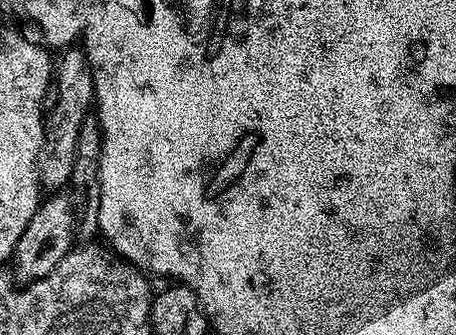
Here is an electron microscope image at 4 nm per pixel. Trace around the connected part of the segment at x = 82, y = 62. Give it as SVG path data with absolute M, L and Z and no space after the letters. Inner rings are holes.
M68 48L54 66L54 98L56 103L47 107L44 119L44 142L40 146L40 154L36 158L36 170L40 174L40 185L45 191L56 192L60 186L72 176L72 153L78 136L78 128L82 128L82 120L89 117L90 107L94 102L92 92L92 69L88 66L88 57L80 48Z

